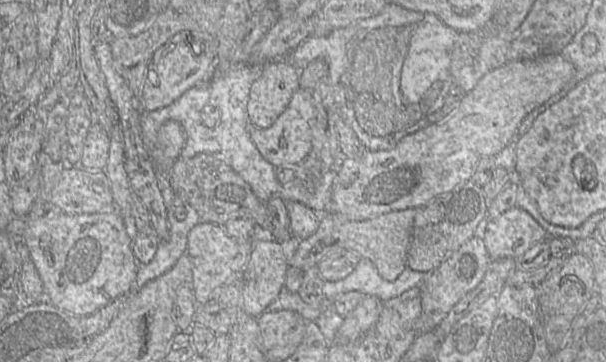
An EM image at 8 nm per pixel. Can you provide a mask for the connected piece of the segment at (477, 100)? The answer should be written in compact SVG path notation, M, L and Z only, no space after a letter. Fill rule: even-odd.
M550 54L531 60L507 62L502 67L499 67L484 75L479 80L475 88L466 93L458 106L455 107L452 112L440 122L436 124L431 124L425 128L422 128L412 134L403 137L400 141L398 141L396 146L390 150L368 150L363 156L357 159L342 159L341 157L341 160L336 167L335 181L332 186L331 196L323 213L339 213L345 215L347 218L353 221L364 221L392 211L400 211L409 208L416 209L425 205L433 198L443 193L449 192L460 183L471 180L472 174L474 173L478 162L486 156L495 157L496 154L498 154L502 149L510 144L512 140L515 139L517 129L522 120L535 108L542 105L553 95L558 93L567 83L570 82L574 75L575 68L573 64L564 59L562 54Z

